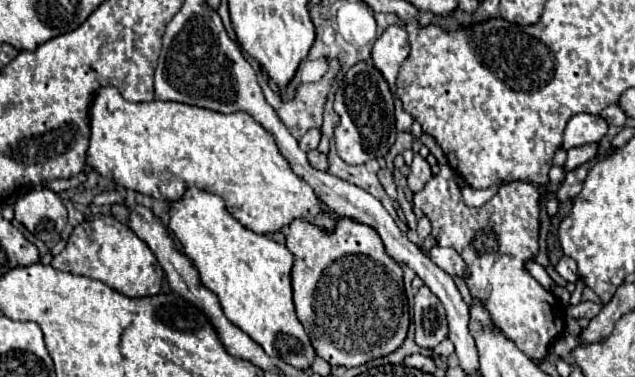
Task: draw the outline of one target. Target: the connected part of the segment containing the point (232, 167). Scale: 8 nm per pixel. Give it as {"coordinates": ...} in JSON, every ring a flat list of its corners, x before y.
{"coordinates":[[108,86,96,92,90,108,90,146,86,162,102,176,112,176,116,184,152,198,172,202,182,194,184,186,196,186,210,194,218,194,224,198,236,220,256,234,276,234,294,218,310,218,310,222,322,222,326,230,334,226,330,218,322,218,322,210,328,208,318,202,314,188,294,174,288,160,278,152,274,136,246,112,222,114,198,106,162,100,136,104,124,100,114,86]]}

